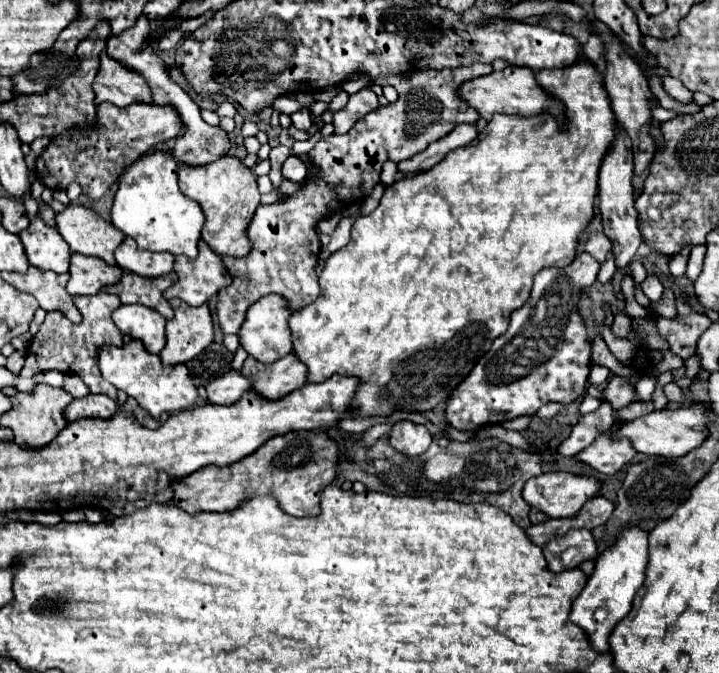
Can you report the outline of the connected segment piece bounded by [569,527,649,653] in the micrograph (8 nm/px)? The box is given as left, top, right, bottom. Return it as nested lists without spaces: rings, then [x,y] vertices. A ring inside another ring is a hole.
[[[627,527],[617,535],[617,541],[613,547],[607,547],[595,563],[595,571],[593,575],[587,579],[585,589],[581,591],[581,595],[575,599],[573,609],[569,619],[585,629],[593,649],[597,649],[599,653],[609,653],[609,635],[613,631],[613,627],[629,613],[633,597],[637,593],[637,589],[643,585],[645,579],[645,567],[647,567],[647,557],[649,557],[649,545],[647,545],[647,533],[641,531],[639,527]],[[595,609],[607,609],[607,619],[603,621],[595,621],[593,613]]]

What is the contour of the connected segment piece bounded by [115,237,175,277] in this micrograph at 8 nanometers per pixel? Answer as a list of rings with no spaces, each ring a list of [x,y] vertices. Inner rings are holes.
[[[125,237],[125,241],[115,249],[115,259],[121,269],[129,269],[143,277],[159,277],[173,271],[175,257],[171,253],[141,251],[131,237]]]

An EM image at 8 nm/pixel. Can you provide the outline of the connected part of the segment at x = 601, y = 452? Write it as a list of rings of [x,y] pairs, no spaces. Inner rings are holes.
[[[599,435],[593,445],[585,447],[577,459],[591,465],[599,473],[615,475],[623,465],[635,457],[635,449],[627,439],[611,439],[609,435]]]

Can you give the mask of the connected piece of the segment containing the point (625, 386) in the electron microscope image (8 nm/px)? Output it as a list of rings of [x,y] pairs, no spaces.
[[[613,375],[607,389],[605,389],[605,401],[611,403],[611,407],[617,411],[633,401],[639,401],[635,389],[633,389],[633,383],[629,383],[625,377],[619,377],[619,375]]]

